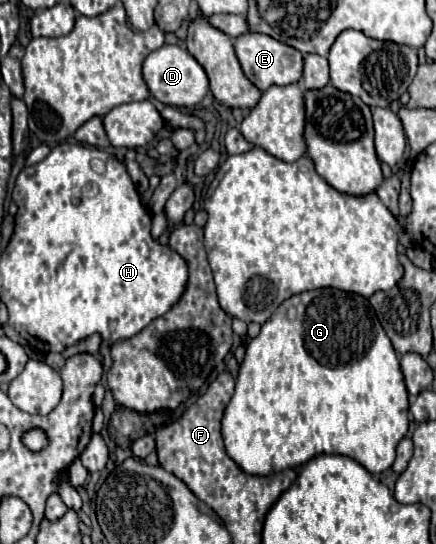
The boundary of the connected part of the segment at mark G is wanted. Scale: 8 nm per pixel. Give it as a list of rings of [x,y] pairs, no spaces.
[[[325,287],[325,289],[303,291],[299,295],[285,299],[277,307],[277,311],[261,325],[261,333],[255,339],[251,339],[251,343],[247,345],[245,359],[243,359],[239,375],[237,375],[235,393],[233,393],[229,405],[225,407],[221,431],[223,431],[223,441],[225,441],[225,449],[227,449],[229,457],[243,471],[247,471],[251,475],[273,475],[273,473],[279,473],[289,467],[301,467],[303,463],[307,463],[309,459],[313,459],[315,455],[321,455],[321,453],[337,453],[337,455],[357,459],[357,463],[361,463],[367,471],[371,471],[373,475],[379,475],[381,471],[389,469],[395,461],[395,447],[405,437],[407,427],[409,427],[407,411],[409,411],[409,401],[407,401],[407,387],[403,383],[403,373],[399,367],[399,355],[393,349],[391,339],[383,331],[373,307],[369,305],[369,301],[363,295]]]

